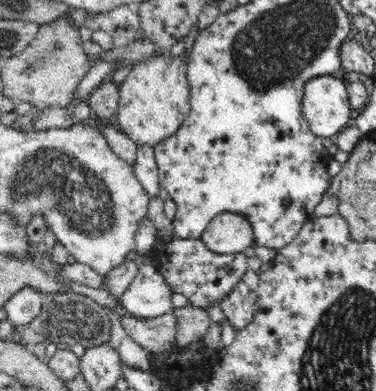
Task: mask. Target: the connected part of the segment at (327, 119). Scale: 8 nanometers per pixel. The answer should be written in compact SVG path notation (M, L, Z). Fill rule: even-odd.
M325 75L304 84L302 115L313 135L334 139L351 121L351 109L347 87L341 79Z

